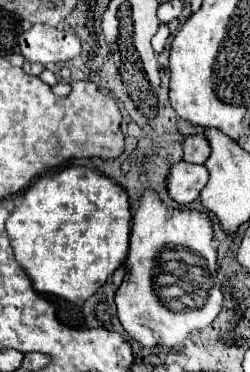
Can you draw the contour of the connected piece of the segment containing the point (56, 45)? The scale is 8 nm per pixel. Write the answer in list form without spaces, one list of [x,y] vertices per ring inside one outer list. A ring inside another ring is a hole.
[[[39,23],[19,37],[19,49],[25,61],[51,65],[77,57],[81,53],[81,43],[73,33]]]

